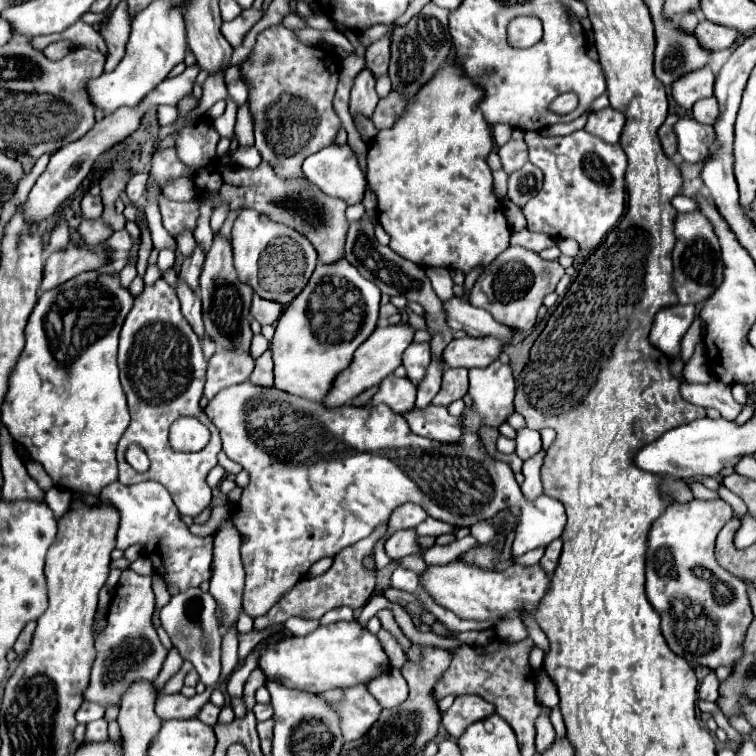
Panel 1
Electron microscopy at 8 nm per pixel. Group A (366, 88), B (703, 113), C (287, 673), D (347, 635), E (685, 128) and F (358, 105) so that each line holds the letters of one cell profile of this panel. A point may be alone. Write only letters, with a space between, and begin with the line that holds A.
A F
B
C D
E

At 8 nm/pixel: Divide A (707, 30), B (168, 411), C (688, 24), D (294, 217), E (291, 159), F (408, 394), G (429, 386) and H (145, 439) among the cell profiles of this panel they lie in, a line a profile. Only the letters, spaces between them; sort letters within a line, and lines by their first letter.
A
B H
C
D
E
F
G

